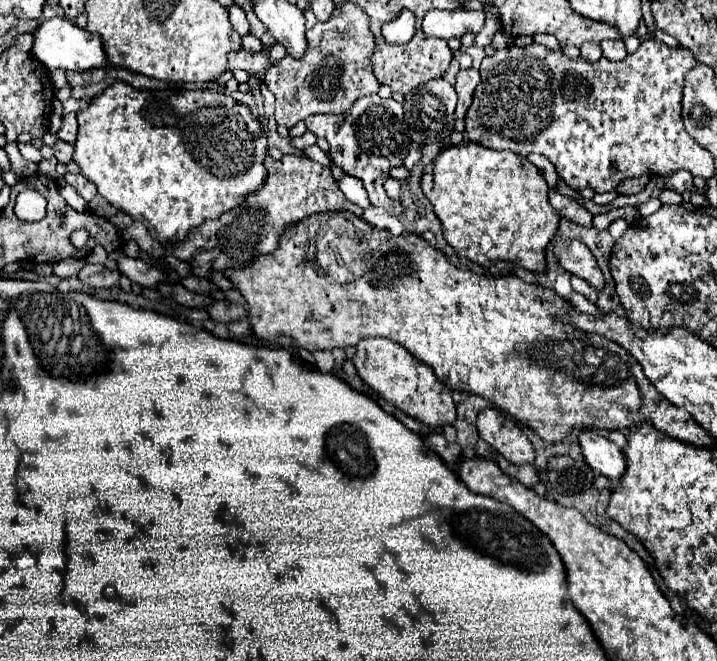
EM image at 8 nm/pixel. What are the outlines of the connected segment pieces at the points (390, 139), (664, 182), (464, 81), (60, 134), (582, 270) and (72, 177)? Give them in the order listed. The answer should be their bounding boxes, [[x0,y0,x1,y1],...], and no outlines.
[[305,94,411,214],[661,172,693,194],[455,68,479,118],[57,114,77,144],[553,240,603,290],[63,174,97,202]]

